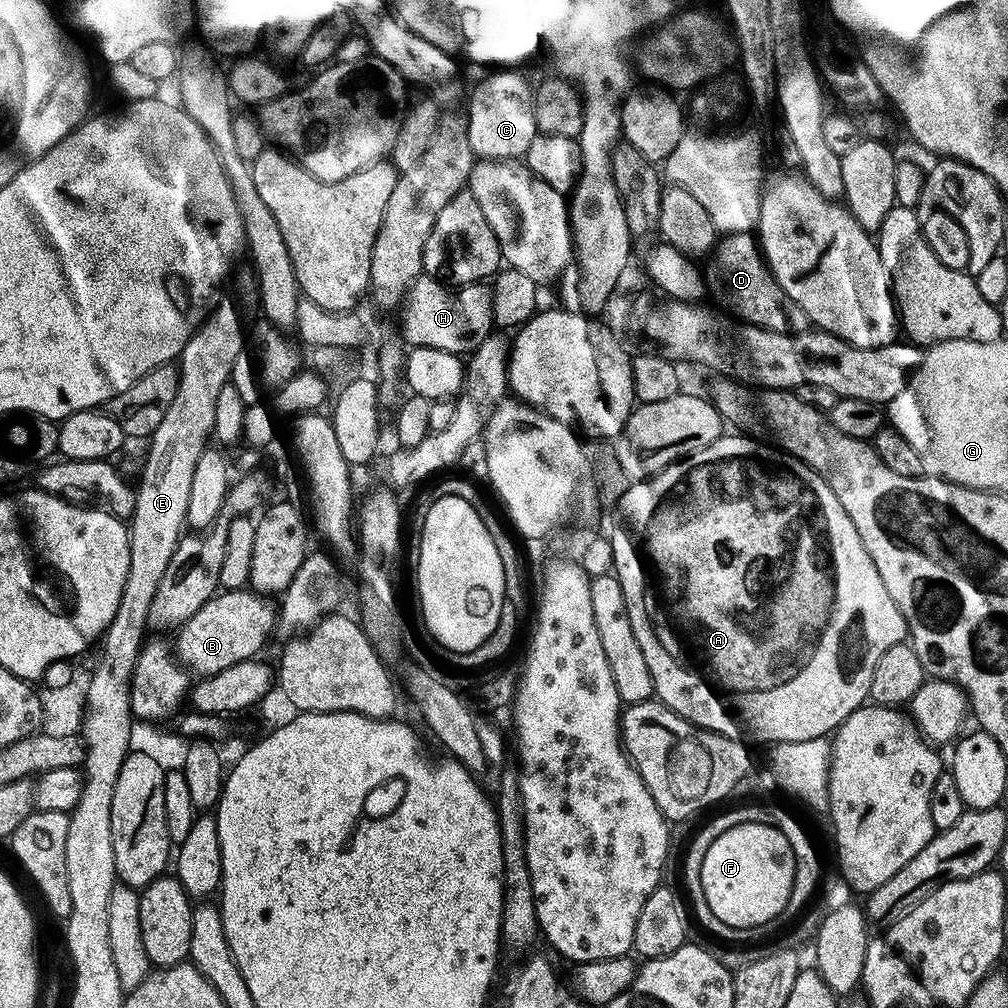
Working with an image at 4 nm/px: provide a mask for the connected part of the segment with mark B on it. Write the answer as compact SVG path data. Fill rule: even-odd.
M250 588L219 591L198 613L177 629L174 652L180 663L201 677L257 657L268 636L278 624L278 608L273 599L262 597Z

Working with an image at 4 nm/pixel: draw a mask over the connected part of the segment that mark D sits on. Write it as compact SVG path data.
M752 232L727 233L712 249L708 262L708 272L706 268L707 287L710 289L711 295L713 292L733 312L733 314L731 313L733 317L739 318L743 323L753 324L771 332L787 332L791 330L793 333L799 334L809 327L808 315L778 286L778 282L764 262L757 237Z

